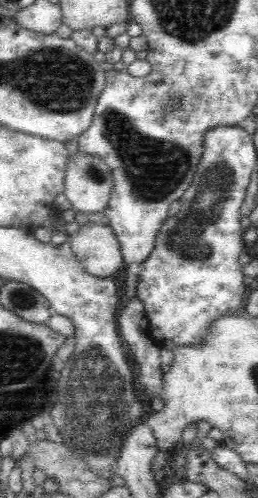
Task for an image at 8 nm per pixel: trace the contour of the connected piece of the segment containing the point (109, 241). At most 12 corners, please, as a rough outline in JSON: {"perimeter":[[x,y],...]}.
{"perimeter":[[87,223],[67,235],[79,264],[109,277],[123,264],[114,230]]}

